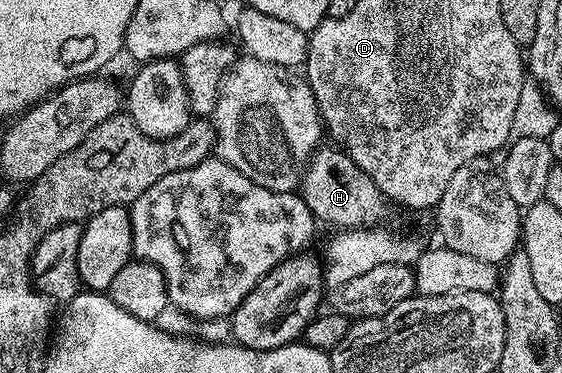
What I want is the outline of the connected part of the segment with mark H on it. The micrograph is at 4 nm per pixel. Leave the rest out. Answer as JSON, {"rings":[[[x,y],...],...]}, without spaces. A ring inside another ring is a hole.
{"rings":[[[318,146],[303,172],[299,183],[299,194],[305,200],[307,209],[311,209],[314,220],[330,223],[333,229],[344,227],[377,227],[386,222],[385,214],[391,210],[385,194],[350,161],[344,150],[336,146]]]}

